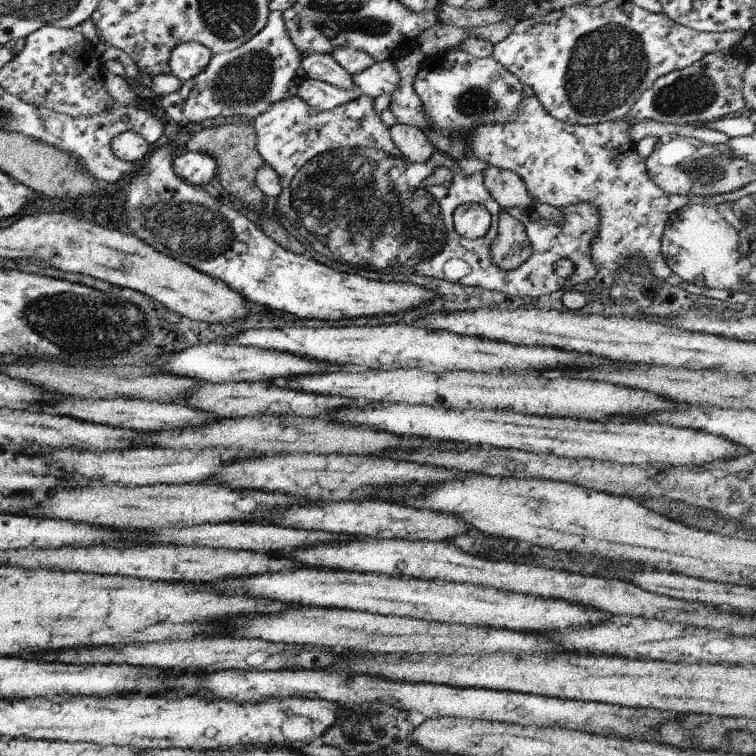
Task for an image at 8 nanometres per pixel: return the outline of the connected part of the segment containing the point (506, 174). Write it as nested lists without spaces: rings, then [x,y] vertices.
[[[488,167],[483,170],[484,186],[500,206],[508,208],[530,209],[533,198],[525,182],[515,172],[500,167]]]

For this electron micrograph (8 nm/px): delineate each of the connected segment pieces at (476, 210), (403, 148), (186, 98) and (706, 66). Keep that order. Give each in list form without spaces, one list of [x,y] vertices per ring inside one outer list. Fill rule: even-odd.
[[[461,204],[454,210],[454,230],[462,238],[476,240],[483,237],[490,230],[491,222],[490,212],[479,204]]]
[[[396,124],[390,128],[390,132],[396,148],[411,163],[425,163],[430,160],[435,150],[434,144],[430,144],[428,136],[420,128]]]
[[[270,11],[266,26],[254,38],[230,52],[213,54],[208,66],[198,76],[184,81],[178,92],[159,96],[158,106],[162,106],[173,125],[180,127],[218,116],[226,119],[246,117],[253,121],[272,104],[296,96],[307,77],[300,52],[287,33],[283,13]]]
[[[741,48],[718,50],[689,67],[669,72],[656,80],[640,100],[630,108],[625,120],[647,121],[682,125],[700,125],[725,116],[749,113],[746,100],[742,96],[742,74],[749,65],[751,57]]]

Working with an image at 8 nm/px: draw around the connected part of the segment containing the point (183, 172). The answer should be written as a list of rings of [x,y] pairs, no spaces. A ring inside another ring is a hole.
[[[188,151],[178,156],[171,165],[182,180],[194,186],[203,186],[216,177],[218,160],[206,153]]]

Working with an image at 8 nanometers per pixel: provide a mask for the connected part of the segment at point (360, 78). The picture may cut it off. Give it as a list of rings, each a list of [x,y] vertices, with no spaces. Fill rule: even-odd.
[[[376,61],[360,74],[353,74],[354,86],[368,98],[378,98],[382,94],[393,96],[400,84],[398,69],[393,61]]]

